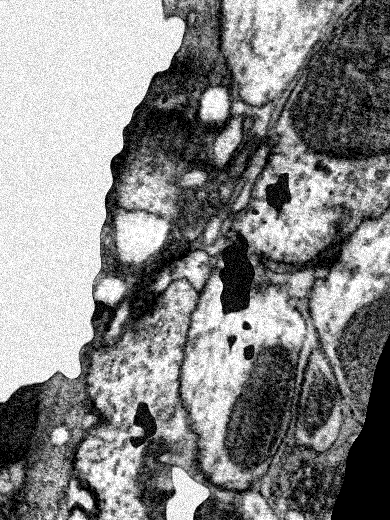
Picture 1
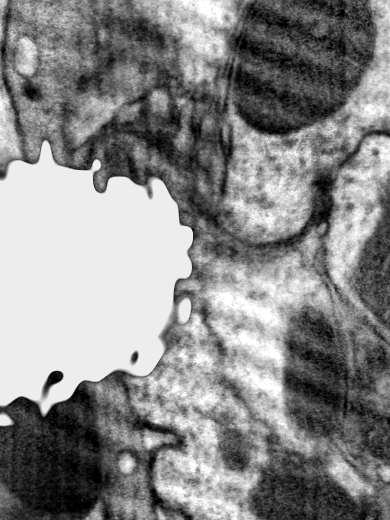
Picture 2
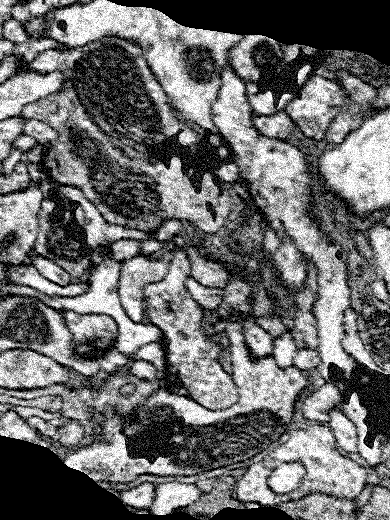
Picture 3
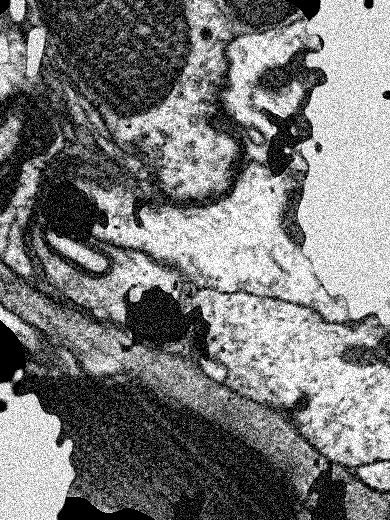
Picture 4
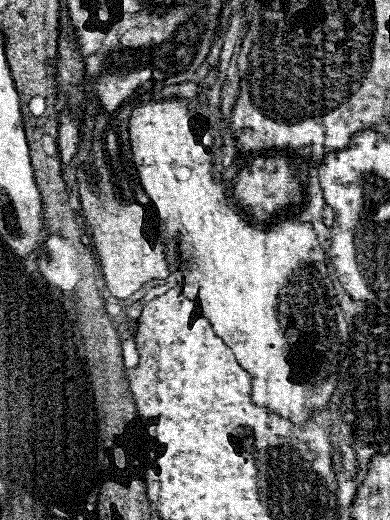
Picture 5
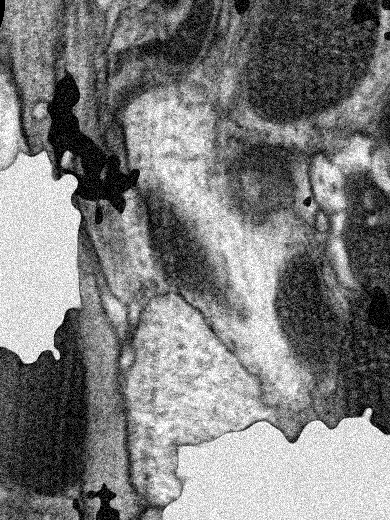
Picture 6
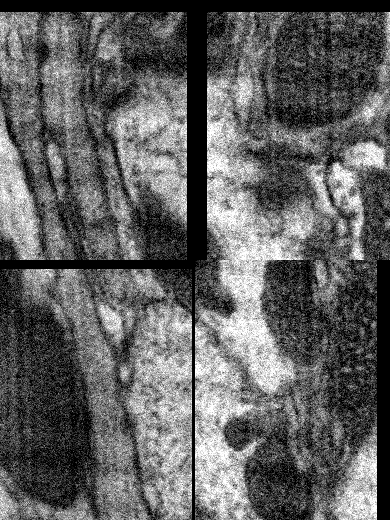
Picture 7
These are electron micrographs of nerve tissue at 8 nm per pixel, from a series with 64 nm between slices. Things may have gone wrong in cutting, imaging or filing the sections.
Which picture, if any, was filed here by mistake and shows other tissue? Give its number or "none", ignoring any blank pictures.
3

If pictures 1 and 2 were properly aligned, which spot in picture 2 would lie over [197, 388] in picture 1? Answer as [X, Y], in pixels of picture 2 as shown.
[243, 384]

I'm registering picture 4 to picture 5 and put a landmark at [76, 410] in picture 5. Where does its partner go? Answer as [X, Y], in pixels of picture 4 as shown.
[219, 450]

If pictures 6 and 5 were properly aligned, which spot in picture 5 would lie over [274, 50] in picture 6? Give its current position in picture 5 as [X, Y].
[277, 50]

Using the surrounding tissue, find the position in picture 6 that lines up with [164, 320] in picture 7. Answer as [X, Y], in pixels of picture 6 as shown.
[169, 316]

